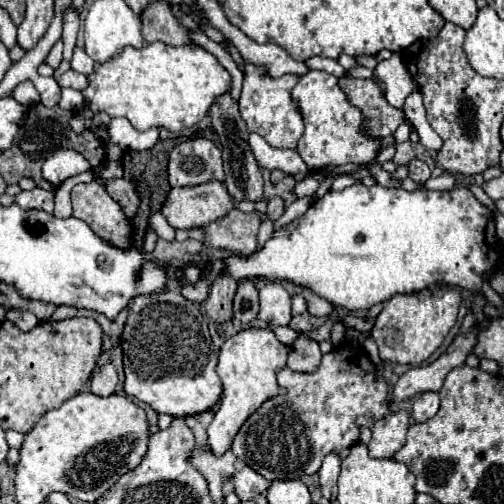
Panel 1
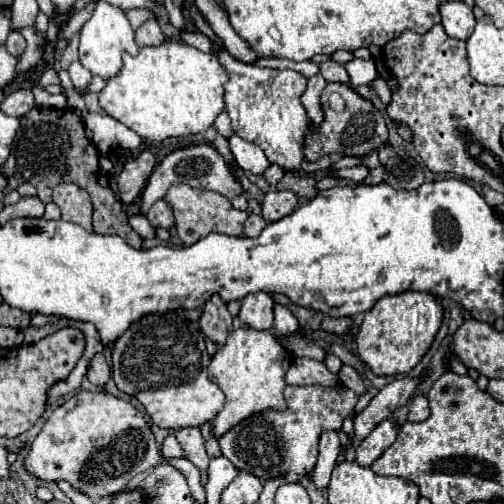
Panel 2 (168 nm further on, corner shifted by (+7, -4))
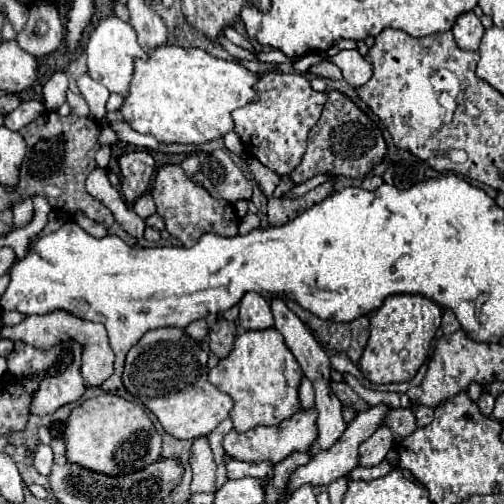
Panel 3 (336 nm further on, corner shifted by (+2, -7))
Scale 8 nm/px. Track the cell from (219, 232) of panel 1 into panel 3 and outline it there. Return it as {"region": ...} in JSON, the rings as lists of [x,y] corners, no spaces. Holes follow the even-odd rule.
{"region":[[[164,165],[158,171],[154,187],[152,187],[152,195],[156,203],[156,213],[164,217],[166,229],[170,231],[172,237],[180,239],[184,247],[192,247],[204,233],[210,233],[210,231],[224,235],[224,237],[238,235],[240,219],[234,213],[232,205],[224,199],[210,197],[206,189],[184,179],[184,171],[180,169],[180,165]]]}

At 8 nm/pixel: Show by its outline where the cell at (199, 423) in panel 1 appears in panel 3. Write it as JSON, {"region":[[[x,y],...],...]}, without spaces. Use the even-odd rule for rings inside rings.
{"region":[[[208,437],[194,439],[192,455],[190,455],[190,467],[192,467],[192,473],[194,473],[194,479],[192,479],[192,485],[190,485],[192,493],[216,491],[216,485],[214,485],[216,463],[212,459]]]}

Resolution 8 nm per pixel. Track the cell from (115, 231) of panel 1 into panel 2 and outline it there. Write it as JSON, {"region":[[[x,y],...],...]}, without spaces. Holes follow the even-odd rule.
{"region":[[[57,184],[53,188],[53,202],[61,208],[63,220],[75,222],[83,226],[87,232],[93,230],[91,226],[91,214],[93,214],[93,204],[89,194],[75,186],[75,184]]]}

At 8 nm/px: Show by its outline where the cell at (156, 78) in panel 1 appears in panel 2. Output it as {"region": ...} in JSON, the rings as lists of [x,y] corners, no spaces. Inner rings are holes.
{"region":[[[165,40],[159,46],[141,48],[137,56],[123,54],[123,68],[115,78],[107,80],[107,88],[99,94],[101,108],[145,140],[165,140],[169,136],[189,136],[205,132],[213,126],[215,118],[223,112],[223,84],[227,82],[227,72],[215,54],[205,54],[197,48]]]}

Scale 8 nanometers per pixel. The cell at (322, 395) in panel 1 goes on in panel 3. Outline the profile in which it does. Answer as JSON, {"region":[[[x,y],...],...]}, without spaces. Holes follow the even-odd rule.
{"region":[[[316,407],[312,409],[298,409],[288,421],[282,421],[280,425],[272,425],[272,427],[266,427],[266,425],[258,425],[246,433],[236,433],[236,431],[230,431],[222,445],[224,445],[224,451],[226,455],[230,455],[232,459],[238,459],[238,461],[246,461],[246,463],[260,463],[260,461],[270,461],[270,463],[280,463],[284,461],[286,457],[290,457],[292,453],[300,451],[300,453],[308,453],[318,437],[318,429],[316,429],[316,417],[318,417],[318,411]]]}

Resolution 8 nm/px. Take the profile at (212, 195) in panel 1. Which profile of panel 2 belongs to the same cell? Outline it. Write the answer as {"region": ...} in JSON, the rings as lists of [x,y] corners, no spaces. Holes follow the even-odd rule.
{"region":[[[159,200],[153,204],[153,208],[147,212],[147,220],[151,222],[153,228],[173,228],[175,226],[173,212],[165,200]]]}

